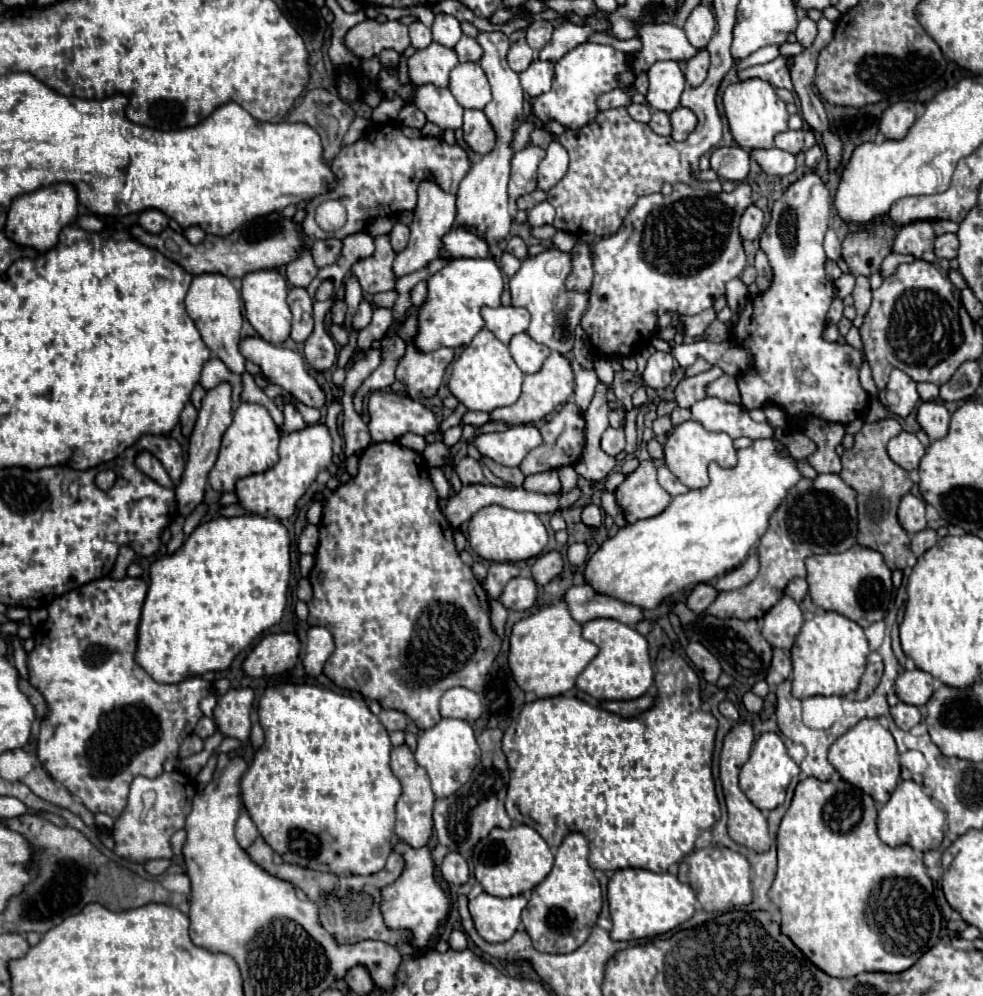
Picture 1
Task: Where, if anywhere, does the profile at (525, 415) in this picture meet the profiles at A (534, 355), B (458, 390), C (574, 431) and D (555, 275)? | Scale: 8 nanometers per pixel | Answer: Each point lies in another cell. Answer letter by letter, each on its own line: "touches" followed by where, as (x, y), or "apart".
A: touches (541, 367)
B: touches (516, 400)
C: touches (559, 407)
D: touches (557, 352)

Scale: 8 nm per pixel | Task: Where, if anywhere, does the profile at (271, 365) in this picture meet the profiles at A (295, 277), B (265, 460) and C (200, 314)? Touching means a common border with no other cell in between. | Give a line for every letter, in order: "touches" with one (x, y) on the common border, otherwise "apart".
A: apart
B: apart
C: touches (241, 352)

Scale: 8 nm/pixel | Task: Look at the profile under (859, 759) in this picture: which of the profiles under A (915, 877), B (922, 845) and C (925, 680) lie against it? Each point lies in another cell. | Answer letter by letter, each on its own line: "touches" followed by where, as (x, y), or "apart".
A: touches (860, 789)
B: touches (889, 795)
C: apart

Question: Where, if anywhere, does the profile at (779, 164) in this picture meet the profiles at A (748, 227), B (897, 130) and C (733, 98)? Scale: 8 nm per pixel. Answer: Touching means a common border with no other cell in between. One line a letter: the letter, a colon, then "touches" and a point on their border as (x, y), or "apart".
A: apart
B: apart
C: touches (761, 148)

